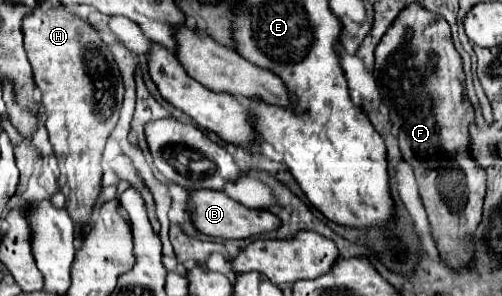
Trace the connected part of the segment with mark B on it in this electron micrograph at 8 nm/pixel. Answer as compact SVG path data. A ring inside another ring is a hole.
M195 189L189 191L189 197L193 201L193 227L207 235L207 237L221 237L221 239L249 239L253 235L259 235L263 231L271 231L279 225L279 219L261 209L251 209L245 207L231 197L227 197L223 191L209 191L209 189Z

